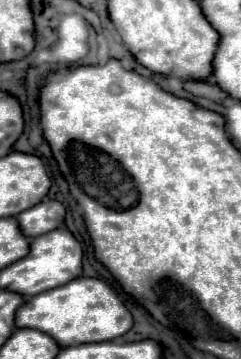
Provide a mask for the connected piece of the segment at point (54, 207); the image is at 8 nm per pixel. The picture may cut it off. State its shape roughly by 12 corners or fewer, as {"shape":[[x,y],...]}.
{"shape":[[44,198],[16,216],[28,238],[64,226],[66,208]]}

